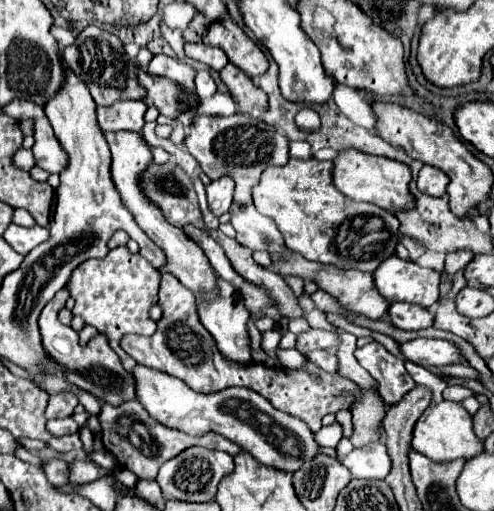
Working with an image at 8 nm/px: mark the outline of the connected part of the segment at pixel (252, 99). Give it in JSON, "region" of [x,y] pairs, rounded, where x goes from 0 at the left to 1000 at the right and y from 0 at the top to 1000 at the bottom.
{"region":[[[457,125],[457,133],[449,133],[449,141],[445,141],[445,153],[462,168],[462,176],[470,180],[474,196],[486,204],[490,219],[506,219],[514,204],[543,211],[538,180],[530,180],[530,172],[514,168],[510,157],[474,125]]]}

